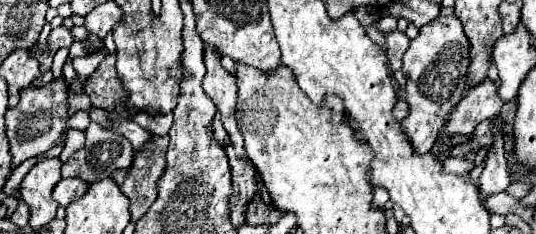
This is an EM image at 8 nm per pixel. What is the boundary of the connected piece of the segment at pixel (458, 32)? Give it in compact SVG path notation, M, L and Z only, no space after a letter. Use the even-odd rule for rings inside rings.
M439 16L425 24L403 56L403 72L407 76L405 92L411 114L401 122L401 128L409 138L411 148L423 156L433 148L449 112L453 112L455 104L461 102L469 88L469 40L461 20L455 16Z

